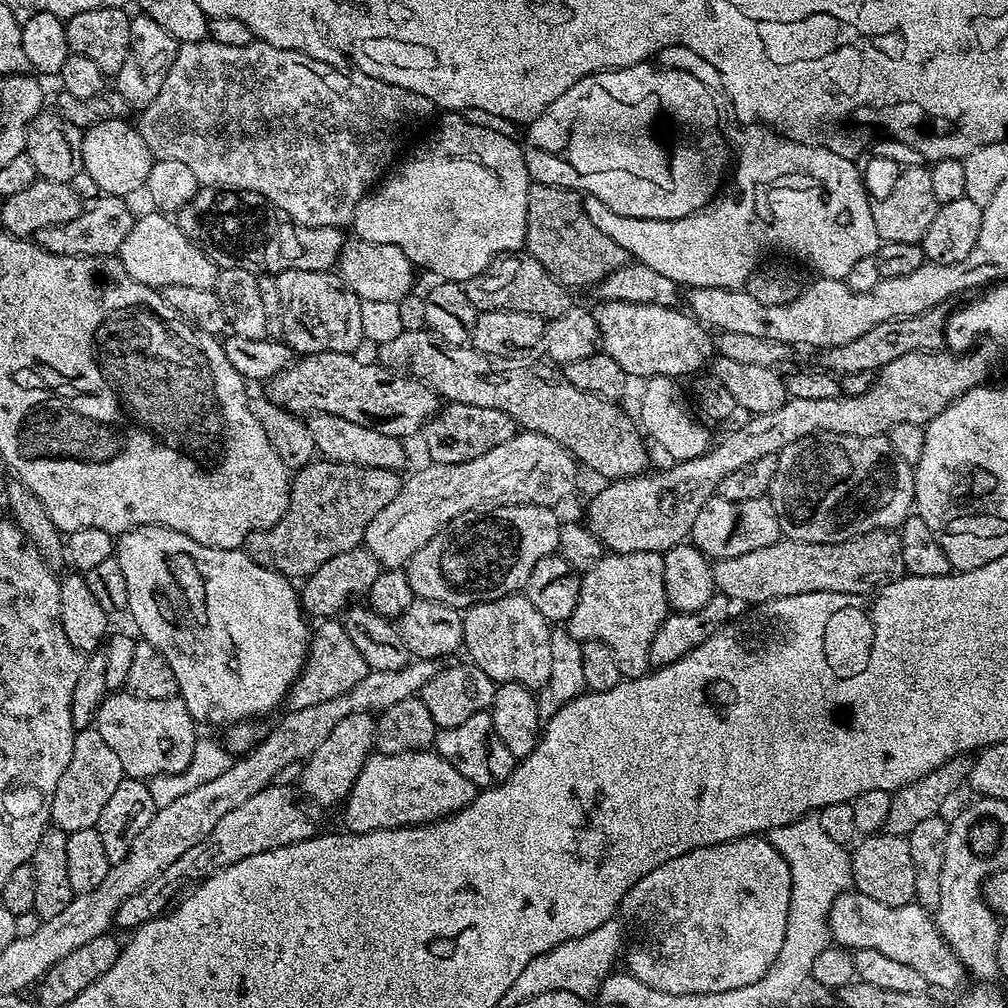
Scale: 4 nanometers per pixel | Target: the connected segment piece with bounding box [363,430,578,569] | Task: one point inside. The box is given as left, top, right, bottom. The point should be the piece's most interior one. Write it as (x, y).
(530, 469)

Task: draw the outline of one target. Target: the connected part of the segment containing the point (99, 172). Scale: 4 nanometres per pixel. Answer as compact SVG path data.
M127 119L111 120L110 122L98 122L98 126L90 126L83 129L82 138L82 162L84 163L83 172L90 174L94 182L98 182L101 193L109 196L131 197L131 192L136 192L145 187L150 178L150 170L154 163L152 152L146 146L142 138L139 127L135 123L128 124Z

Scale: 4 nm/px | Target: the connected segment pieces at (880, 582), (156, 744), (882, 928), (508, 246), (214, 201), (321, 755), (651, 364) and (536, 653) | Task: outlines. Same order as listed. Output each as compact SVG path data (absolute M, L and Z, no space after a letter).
M876 528L872 532L833 544L811 544L781 538L770 546L762 546L762 550L750 550L750 554L738 554L738 558L722 558L712 564L712 577L716 583L717 593L728 597L729 601L741 600L742 603L748 604L744 606L765 604L771 600L781 600L794 594L811 592L837 592L862 596L893 584L905 574L900 533L886 528Z
M127 690L113 691L104 697L94 726L110 750L118 754L125 777L145 782L154 776L169 776L186 770L198 739L197 721L192 719L179 695L155 700Z
M846 891L837 898L834 906L830 906L828 931L831 939L841 948L879 950L897 962L906 962L906 966L914 966L914 970L918 970L925 983L931 987L933 984L944 992L965 987L964 963L953 954L945 942L933 913L927 912L915 902L906 906L886 906L886 902L866 898L866 894L861 892Z
M449 111L441 116L444 117L440 121L435 121L436 129L361 198L351 227L356 228L355 235L361 240L398 246L417 269L425 268L441 281L463 282L484 272L495 256L525 247L530 177L519 139L511 140L506 134L486 130L486 126L474 126L467 115L459 112Z
M201 187L186 206L174 216L176 224L201 250L216 263L217 269L241 268L257 274L275 274L286 270L318 270L330 272L337 267L340 252L346 243L344 228L318 226L311 228L305 224L295 224L278 206L253 192L239 192L225 188Z
M359 712L350 714L350 718L342 718L342 722L338 722L338 726L334 726L330 735L319 744L318 750L314 750L314 754L303 761L304 769L298 781L302 796L304 791L303 799L313 800L320 808L328 808L336 803L339 805L347 800L358 774L362 774L362 766L374 751L375 743L376 716L373 713Z
M609 300L597 303L597 305L597 308L594 308L594 315L600 331L599 347L607 356L614 358L614 362L618 362L618 366L622 366L622 370L628 373L629 377L671 376L673 378L685 378L684 376L686 376L688 378L699 373L703 369L700 367L704 363L705 367L713 359L714 340L709 329L701 324L695 316L679 307L667 308L653 304L610 302Z
M523 594L484 600L463 613L464 647L467 659L496 681L497 685L518 682L539 690L550 678L550 642L553 625Z

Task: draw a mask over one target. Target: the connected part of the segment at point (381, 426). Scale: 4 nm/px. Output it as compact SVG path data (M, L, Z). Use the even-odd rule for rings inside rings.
M319 352L309 356L301 355L293 359L288 367L274 374L272 380L267 381L266 395L270 402L282 406L288 412L297 414L338 414L338 418L346 418L346 422L358 422L358 426L370 426L370 430L378 430L378 434L390 434L401 438L409 438L421 431L427 420L438 411L438 397L431 388L421 380L412 380L397 372L391 372L379 362L367 364L359 360L359 355L350 352Z

